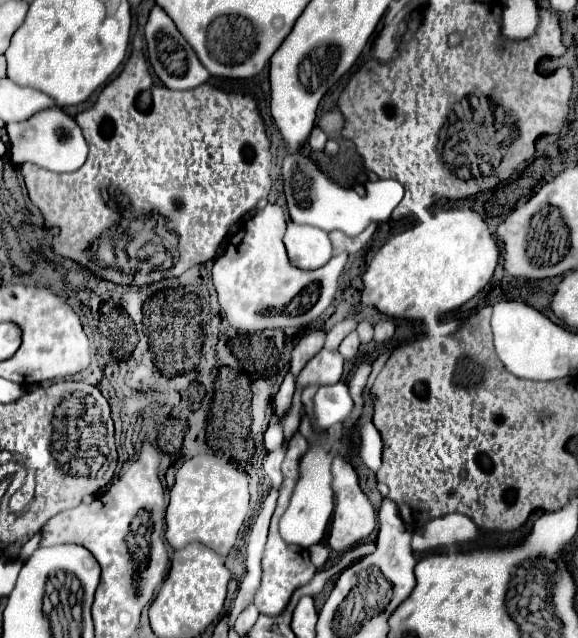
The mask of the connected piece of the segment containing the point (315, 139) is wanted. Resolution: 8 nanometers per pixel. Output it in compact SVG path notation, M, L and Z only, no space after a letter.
M315 125L313 131L311 131L311 137L309 137L309 145L311 145L311 151L323 151L325 147L325 141L327 141L327 135Z

